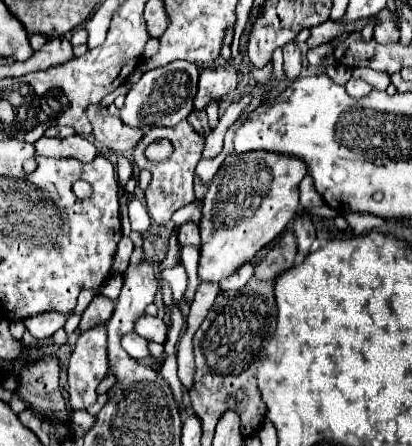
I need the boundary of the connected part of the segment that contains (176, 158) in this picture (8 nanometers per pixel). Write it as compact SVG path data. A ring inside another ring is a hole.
M179 121L177 125L173 127L157 127L157 129L151 129L141 141L139 145L135 147L133 151L133 157L135 157L135 163L139 165L139 169L149 169L153 179L149 183L149 187L145 189L145 195L147 195L147 209L149 209L149 215L155 223L159 225L165 225L171 215L181 209L183 205L191 203L195 199L193 195L193 173L195 173L195 165L197 161L201 159L201 151L203 151L203 143L205 139L199 137L193 127L187 123L187 121ZM157 139L167 139L171 141L173 145L173 153L167 161L149 161L145 157L145 147Z

